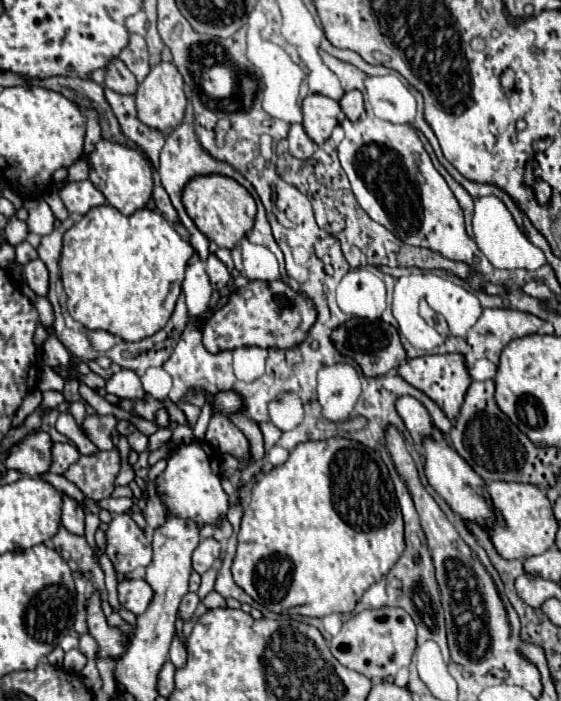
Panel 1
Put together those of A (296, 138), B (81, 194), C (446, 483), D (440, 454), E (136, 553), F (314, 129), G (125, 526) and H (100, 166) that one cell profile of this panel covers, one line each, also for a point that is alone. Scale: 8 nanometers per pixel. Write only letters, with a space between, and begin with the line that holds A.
A
B
C D
E G
F
H

